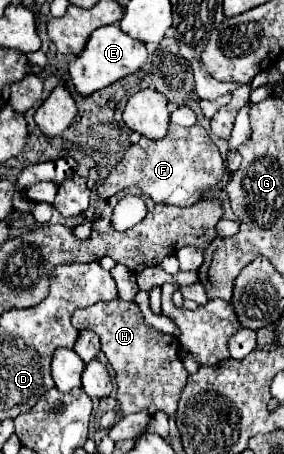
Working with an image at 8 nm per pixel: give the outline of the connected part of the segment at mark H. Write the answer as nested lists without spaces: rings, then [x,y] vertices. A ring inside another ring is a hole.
[[[120,298],[98,302],[84,310],[76,310],[72,314],[72,324],[78,330],[94,330],[100,336],[102,352],[116,372],[116,400],[120,402],[120,410],[124,416],[140,412],[142,408],[146,408],[150,414],[158,410],[164,410],[166,414],[176,412],[178,396],[186,386],[188,376],[180,360],[178,340],[144,324],[144,316],[136,302],[126,302]]]

